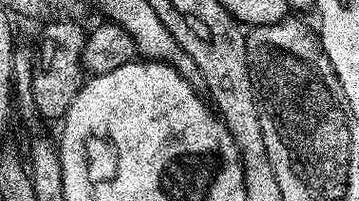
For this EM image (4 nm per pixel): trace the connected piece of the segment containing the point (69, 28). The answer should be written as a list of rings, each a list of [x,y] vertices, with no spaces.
[[[76,20],[43,23],[40,47],[35,47],[32,63],[32,91],[39,117],[63,119],[70,104],[74,104],[74,96],[78,96],[78,92],[84,87],[86,71],[82,64],[82,48],[86,30],[80,25]]]

